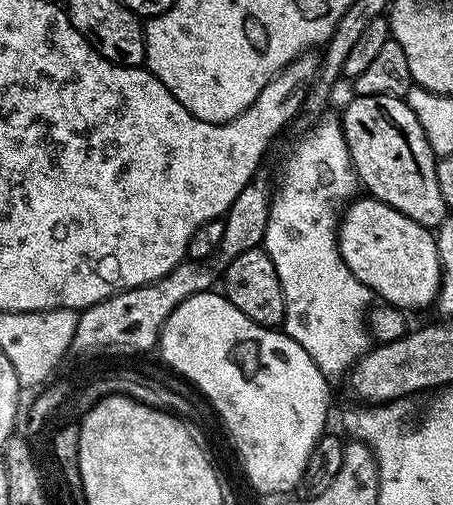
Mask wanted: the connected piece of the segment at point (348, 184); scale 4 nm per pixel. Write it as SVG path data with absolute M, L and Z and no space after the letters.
M327 116L320 118L325 120L317 122L316 133L302 137L296 153L284 160L284 177L280 180L280 189L273 191L270 196L262 247L274 262L274 270L278 270L286 298L283 332L294 338L294 342L298 342L298 346L302 346L310 358L314 358L325 376L335 378L340 375L343 377L369 351L370 333L366 313L373 303L374 294L352 273L350 266L346 266L340 253L340 217L345 205L357 195L358 181L346 146L343 123L337 117L335 120Z

